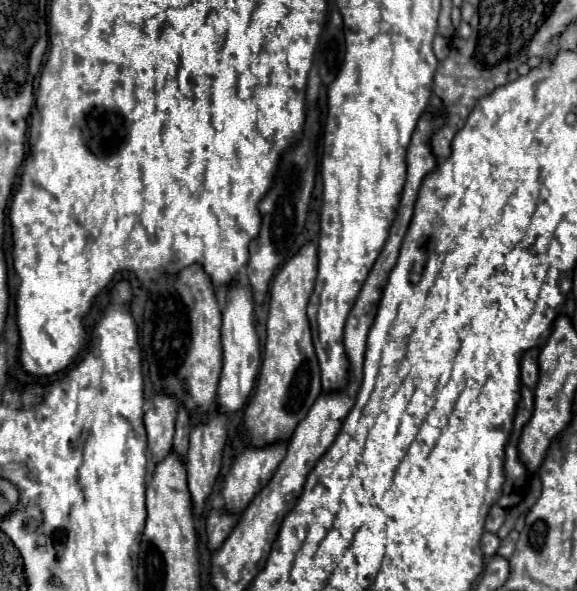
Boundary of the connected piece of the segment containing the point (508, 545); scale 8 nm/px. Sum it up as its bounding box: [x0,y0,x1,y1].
[498,530,518,558]

